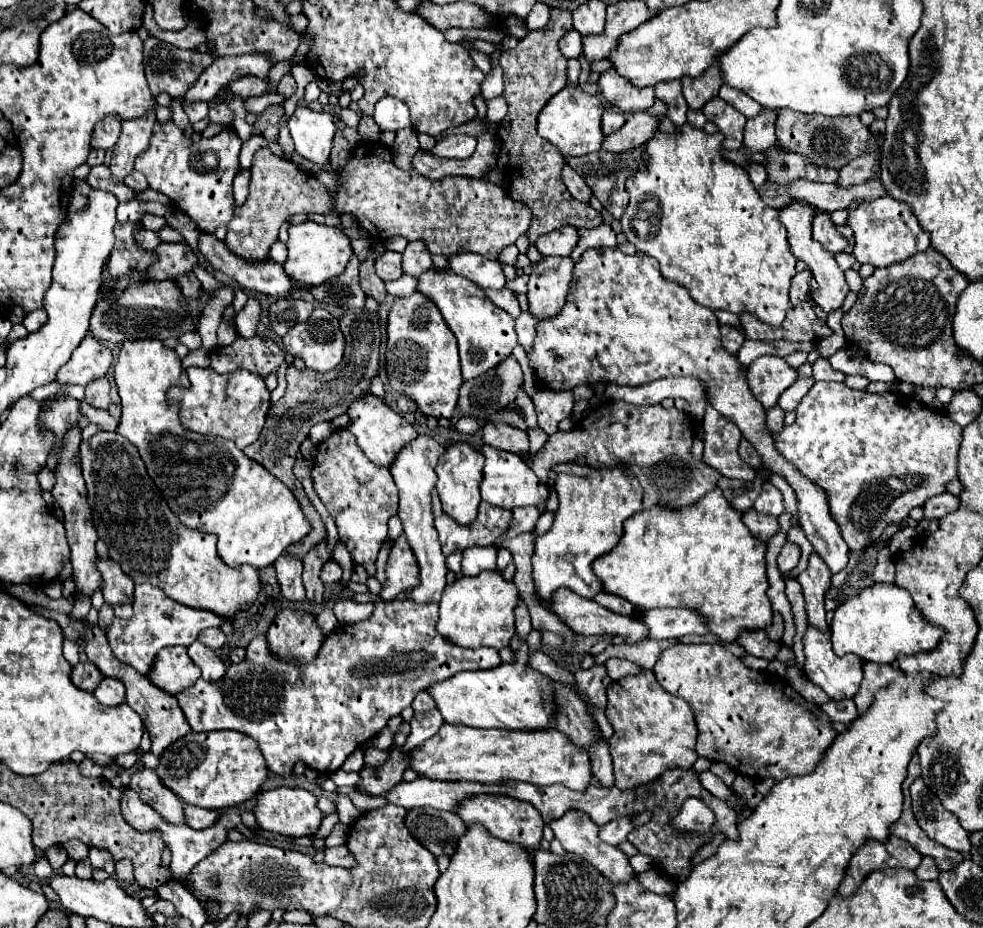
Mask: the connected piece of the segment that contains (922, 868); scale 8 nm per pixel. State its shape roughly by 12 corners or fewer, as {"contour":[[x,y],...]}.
{"contour":[[929,857],[913,871],[919,879],[937,879],[939,871]]}

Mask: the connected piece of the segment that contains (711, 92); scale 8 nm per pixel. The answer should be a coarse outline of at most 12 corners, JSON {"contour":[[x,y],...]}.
{"contour":[[711,65],[683,77],[683,97],[697,111],[719,93],[721,73]]}

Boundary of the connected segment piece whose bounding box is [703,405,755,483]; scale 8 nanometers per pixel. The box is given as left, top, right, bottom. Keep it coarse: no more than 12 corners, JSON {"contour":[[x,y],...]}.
{"contour":[[709,405],[703,463],[749,483],[755,469],[739,457],[739,427]]}

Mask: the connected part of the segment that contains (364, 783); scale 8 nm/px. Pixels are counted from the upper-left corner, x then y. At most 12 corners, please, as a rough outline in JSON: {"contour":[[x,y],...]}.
{"contour":[[399,747],[381,767],[363,767],[357,791],[383,795],[403,779],[407,755]]}

